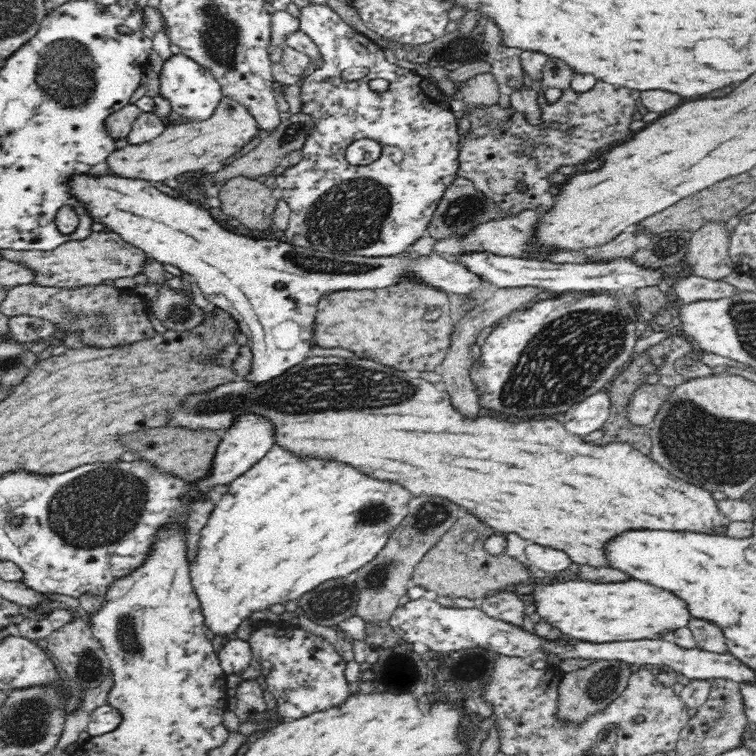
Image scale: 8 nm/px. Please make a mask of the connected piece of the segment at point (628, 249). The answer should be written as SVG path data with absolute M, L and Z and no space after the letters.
M627 229L618 236L614 237L607 244L598 246L588 246L584 248L582 253L588 256L590 260L614 260L616 258L631 258L635 250L638 250L636 246L637 236L634 231Z

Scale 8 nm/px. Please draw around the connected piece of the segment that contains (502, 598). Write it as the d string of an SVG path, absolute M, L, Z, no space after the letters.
M508 590L498 591L480 601L480 608L492 618L506 621L524 629L525 604L519 597Z

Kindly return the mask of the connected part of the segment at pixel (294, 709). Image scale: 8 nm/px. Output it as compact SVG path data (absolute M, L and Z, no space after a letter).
M291 622L255 623L247 644L262 665L261 674L267 678L267 694L276 698L280 718L297 720L336 707L352 693L345 677L346 661L334 646Z

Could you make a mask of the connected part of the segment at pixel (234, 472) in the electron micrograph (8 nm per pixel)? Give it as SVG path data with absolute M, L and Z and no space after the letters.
M242 412L240 416L236 416L218 445L211 475L195 481L197 490L202 494L210 495L215 485L228 486L234 478L244 474L248 468L252 468L252 464L256 464L256 461L266 456L266 452L274 446L274 432L276 426L255 412Z

